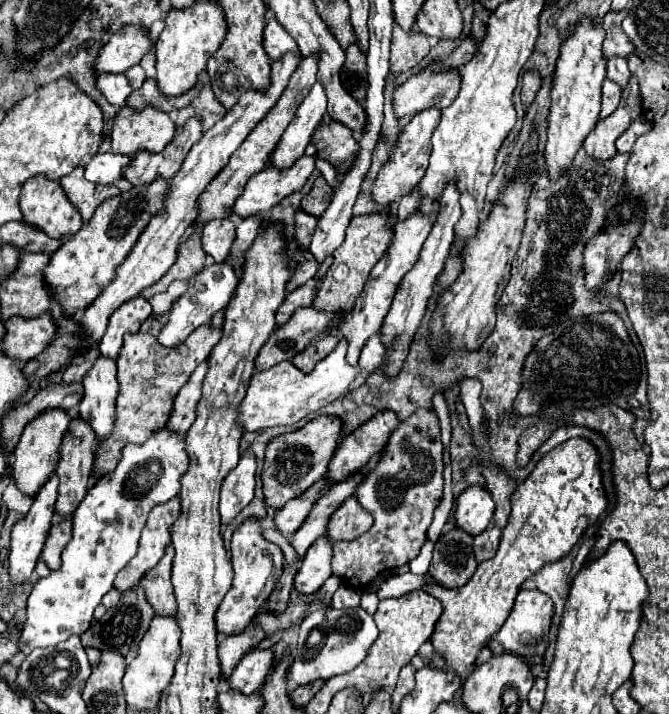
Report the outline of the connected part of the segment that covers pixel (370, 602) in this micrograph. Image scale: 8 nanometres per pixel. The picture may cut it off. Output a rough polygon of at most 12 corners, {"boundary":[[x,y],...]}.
{"boundary":[[364,593],[360,606],[373,615],[380,600],[376,593]]}

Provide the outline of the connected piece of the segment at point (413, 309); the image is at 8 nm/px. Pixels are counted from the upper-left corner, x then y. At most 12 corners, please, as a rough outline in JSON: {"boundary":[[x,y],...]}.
{"boundary":[[445,186],[439,218],[417,264],[401,280],[381,338],[381,366],[397,378],[461,218],[457,186]]}

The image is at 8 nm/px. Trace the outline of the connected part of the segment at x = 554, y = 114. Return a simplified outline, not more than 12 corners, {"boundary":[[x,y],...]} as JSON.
{"boundary":[[583,18],[561,46],[545,164],[557,180],[595,128],[605,30]]}

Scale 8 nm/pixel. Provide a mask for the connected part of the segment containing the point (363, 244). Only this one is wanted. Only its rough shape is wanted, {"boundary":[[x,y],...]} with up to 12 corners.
{"boundary":[[389,214],[353,218],[313,308],[351,312],[385,256]]}

